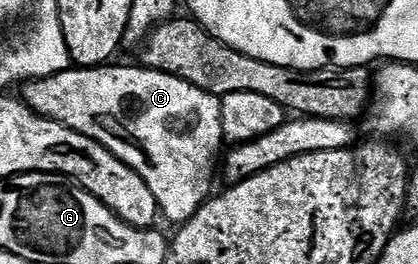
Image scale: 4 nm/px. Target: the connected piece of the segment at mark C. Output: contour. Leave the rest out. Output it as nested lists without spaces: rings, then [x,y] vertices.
[[[141,64],[135,66],[91,66],[71,68],[56,76],[27,82],[21,87],[21,101],[37,114],[43,114],[53,122],[64,124],[92,140],[96,140],[112,156],[116,156],[128,168],[132,168],[148,184],[152,196],[156,196],[163,219],[181,224],[186,222],[211,197],[210,185],[216,178],[214,157],[224,146],[221,101],[176,76],[168,76],[159,70],[147,70]]]

